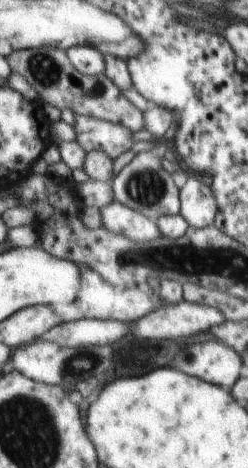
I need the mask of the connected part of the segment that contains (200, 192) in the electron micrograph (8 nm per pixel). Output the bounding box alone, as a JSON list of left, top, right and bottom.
[179,176,216,229]

